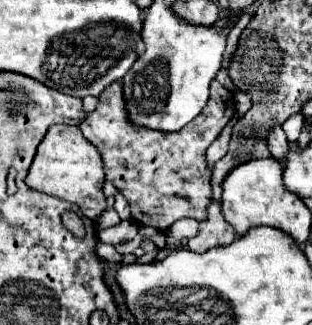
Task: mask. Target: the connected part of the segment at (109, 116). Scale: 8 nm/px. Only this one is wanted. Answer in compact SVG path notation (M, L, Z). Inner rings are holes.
M218 81L210 85L210 101L202 113L176 133L140 129L128 123L128 113L122 101L122 85L114 83L98 97L98 107L80 123L84 137L100 151L110 181L130 203L132 219L138 225L150 225L166 231L174 221L192 217L206 219L206 209L212 201L210 177L212 171L206 163L206 149L224 125L234 115L234 97Z

